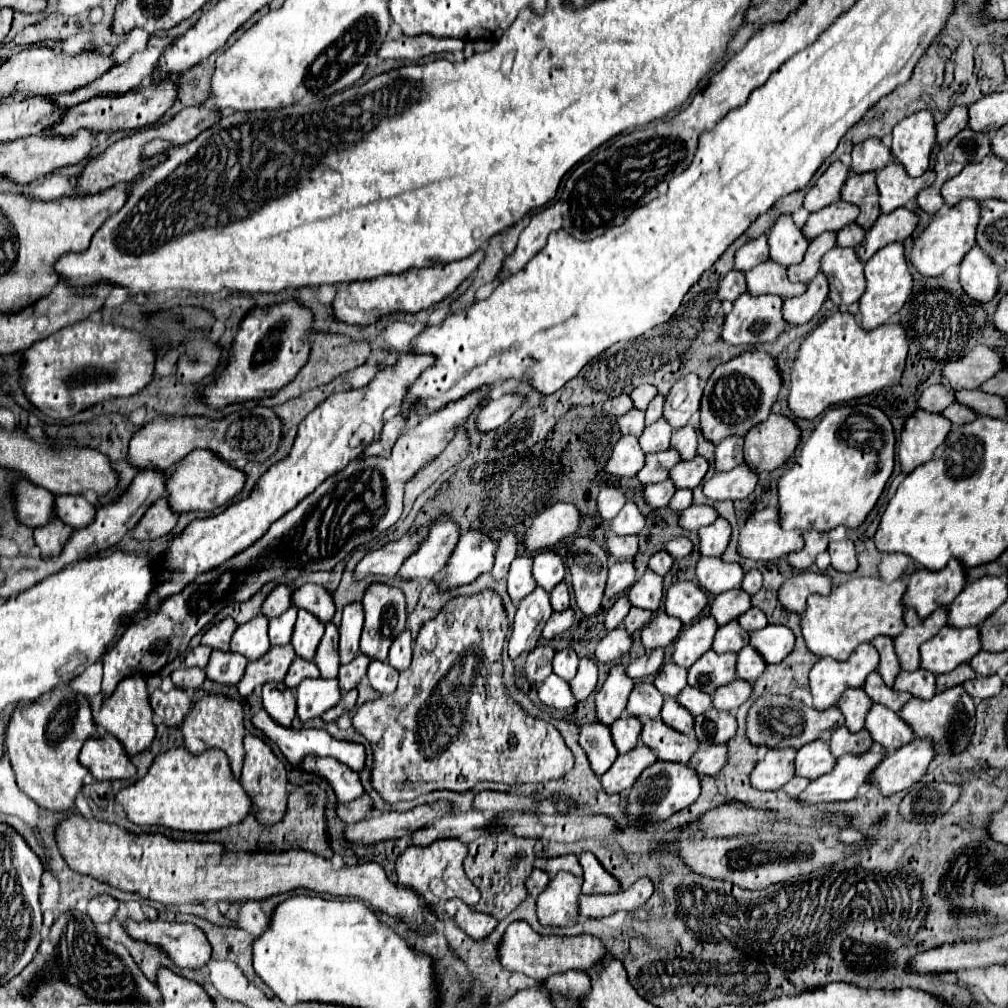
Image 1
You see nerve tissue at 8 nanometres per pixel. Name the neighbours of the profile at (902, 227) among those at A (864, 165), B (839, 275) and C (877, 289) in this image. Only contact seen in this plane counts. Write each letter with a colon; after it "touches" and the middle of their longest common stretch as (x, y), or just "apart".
A: apart
B: touches (857, 256)
C: touches (882, 248)

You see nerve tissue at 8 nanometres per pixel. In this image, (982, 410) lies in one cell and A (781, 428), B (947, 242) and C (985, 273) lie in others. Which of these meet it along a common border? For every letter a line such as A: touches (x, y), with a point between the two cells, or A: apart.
A: apart
B: apart
C: apart

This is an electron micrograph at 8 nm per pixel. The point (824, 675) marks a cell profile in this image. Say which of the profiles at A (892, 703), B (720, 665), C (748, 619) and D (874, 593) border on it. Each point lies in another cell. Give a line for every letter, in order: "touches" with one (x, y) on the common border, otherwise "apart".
A: touches (866, 678)
B: apart
C: apart
D: touches (847, 657)

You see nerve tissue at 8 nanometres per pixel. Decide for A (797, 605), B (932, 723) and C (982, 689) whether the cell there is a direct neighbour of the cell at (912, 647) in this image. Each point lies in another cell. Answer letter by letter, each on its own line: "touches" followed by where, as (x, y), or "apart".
A: apart
B: apart
C: apart

